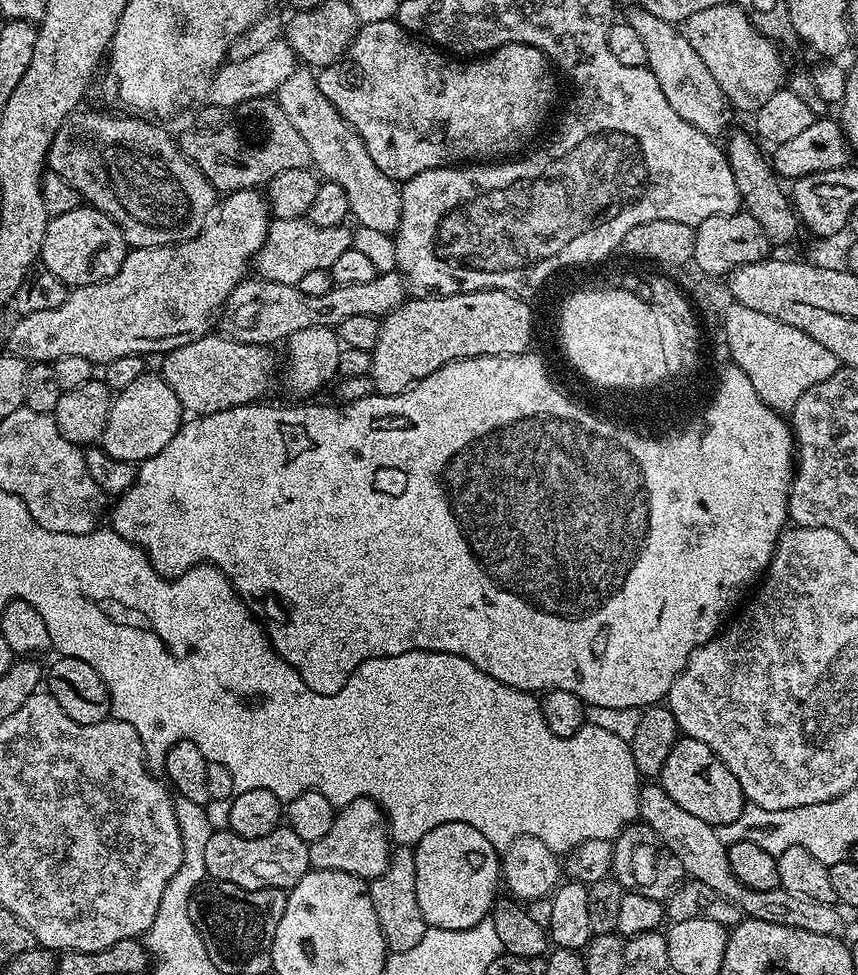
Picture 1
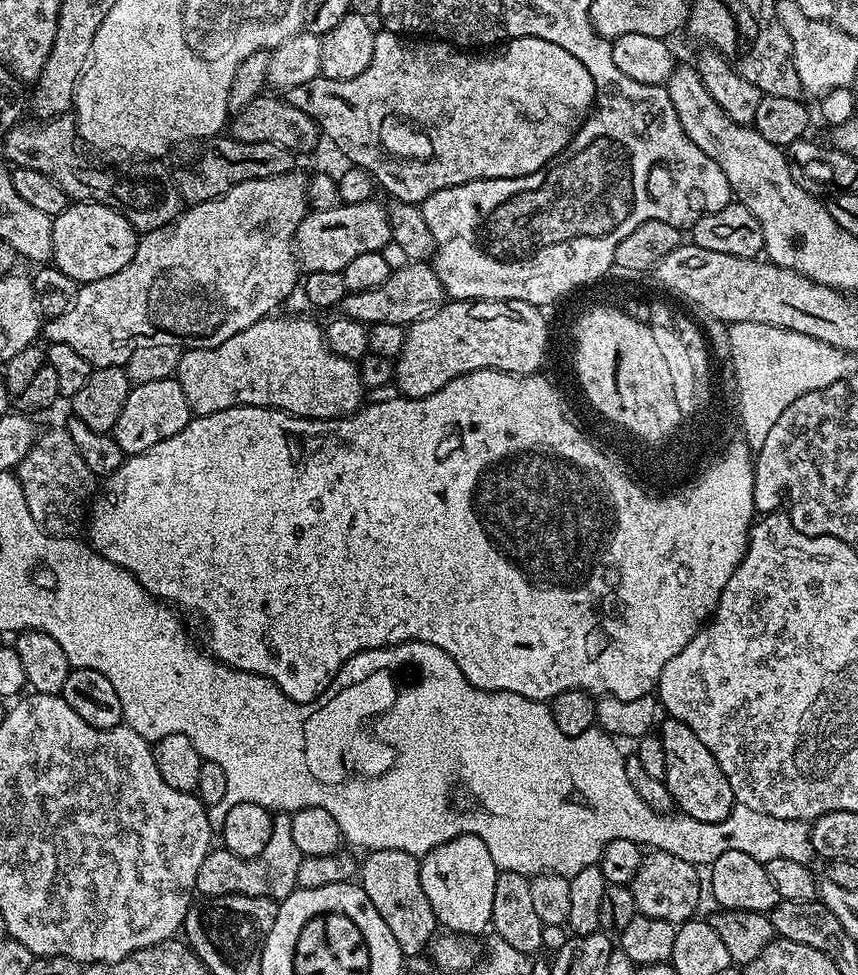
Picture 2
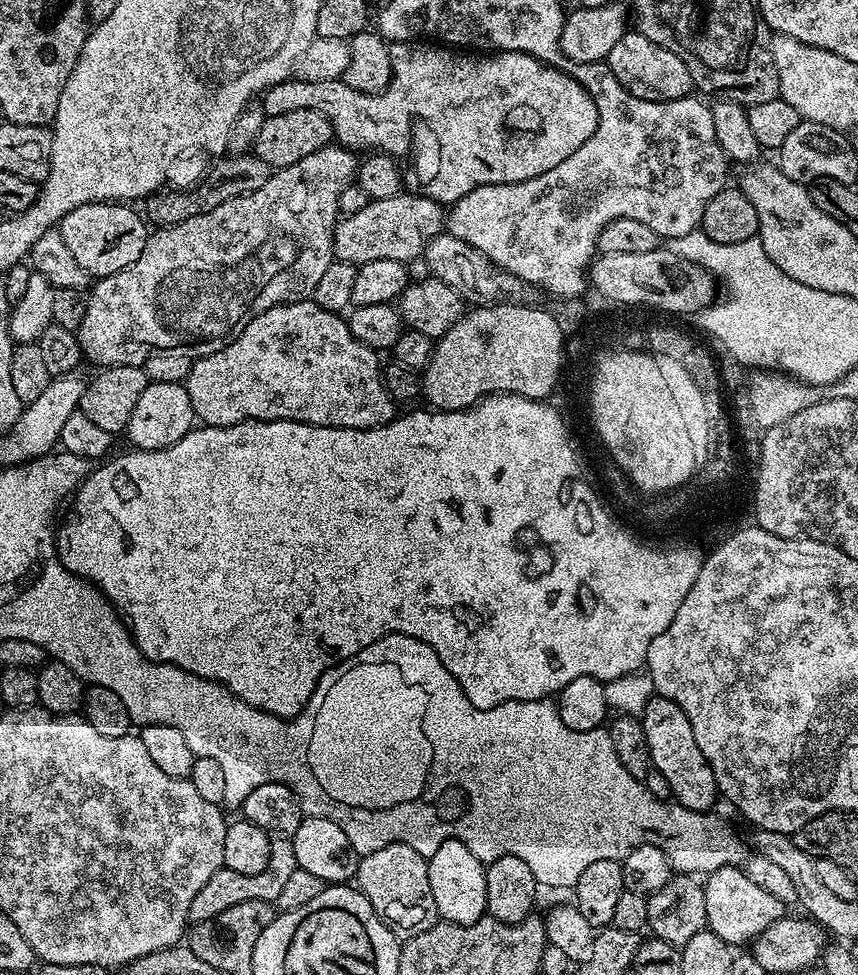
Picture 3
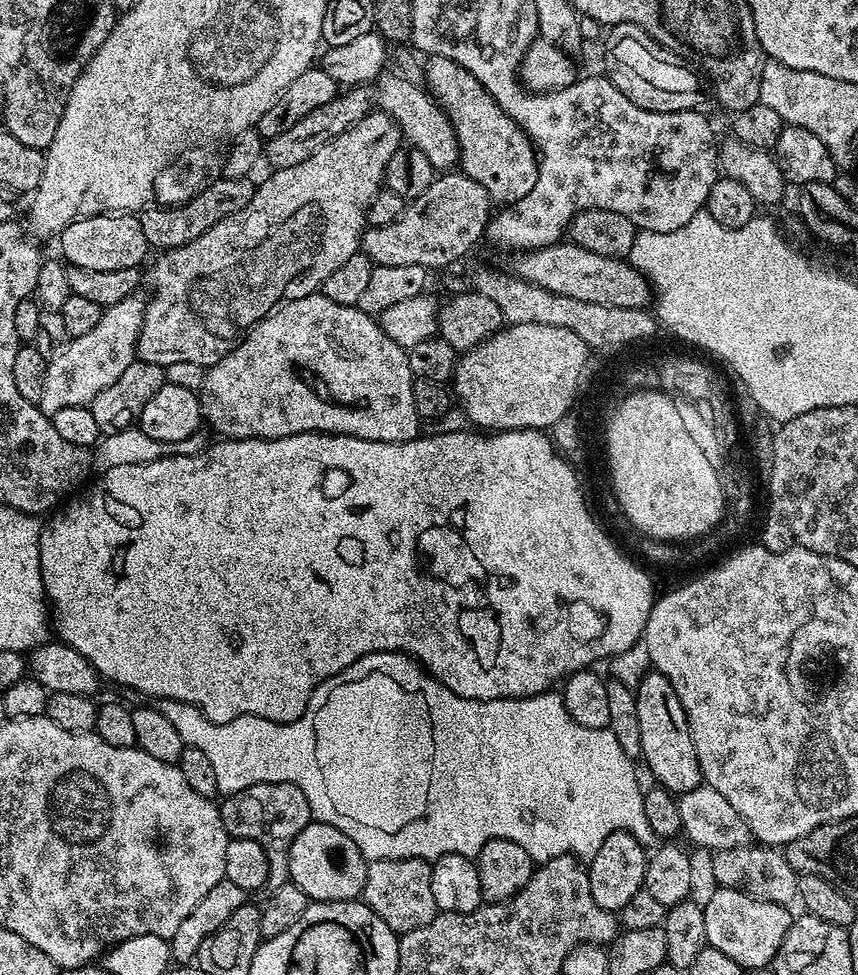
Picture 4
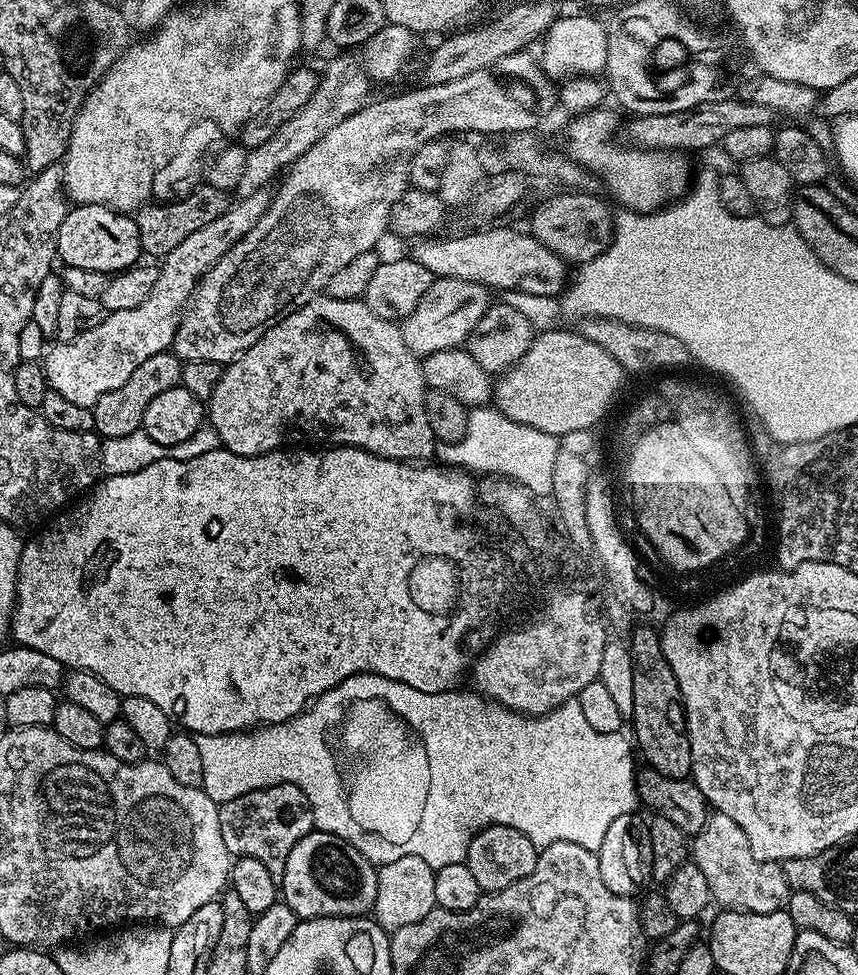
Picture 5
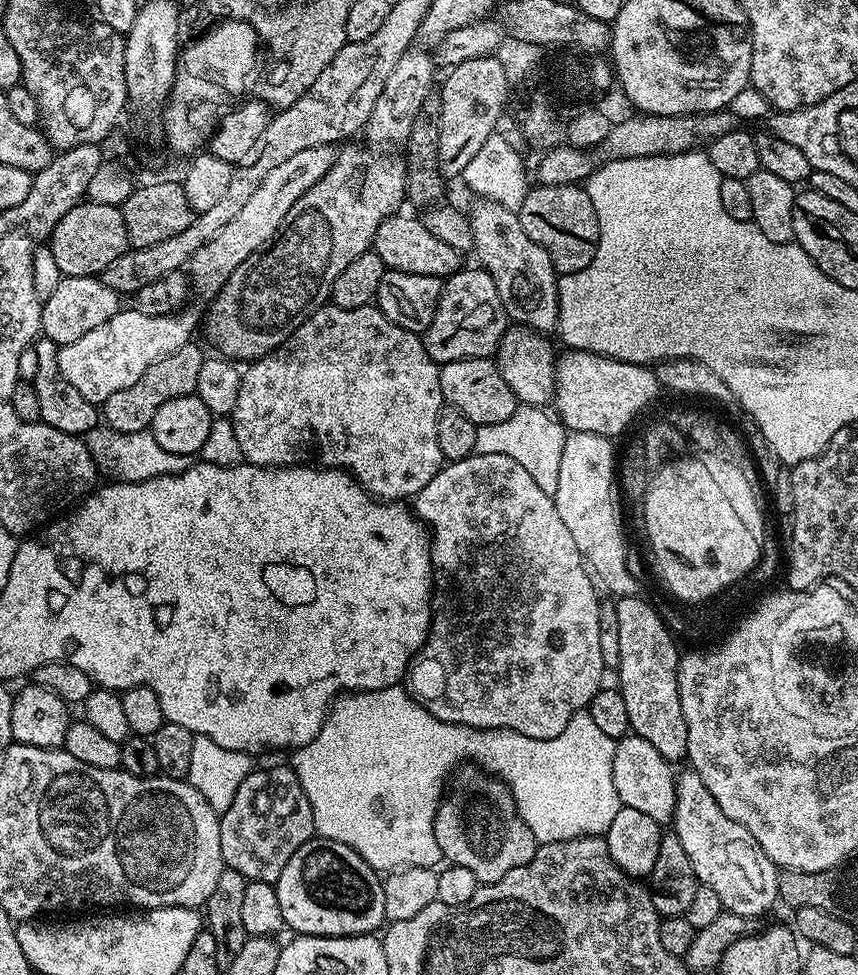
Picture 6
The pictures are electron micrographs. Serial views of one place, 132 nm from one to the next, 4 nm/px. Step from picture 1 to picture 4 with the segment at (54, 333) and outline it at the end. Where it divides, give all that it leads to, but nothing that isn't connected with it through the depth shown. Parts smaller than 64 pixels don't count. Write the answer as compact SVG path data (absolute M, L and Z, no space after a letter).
M373 110L366 118L362 118L362 122L350 126L350 130L346 130L346 134L338 134L338 138L326 142L326 146L322 146L317 152L310 154L310 158L306 158L306 162L298 162L298 166L275 169L271 173L273 176L268 176L264 181L259 181L256 184L256 192L246 207L222 218L222 222L210 226L210 230L206 230L206 234L194 238L192 242L186 242L184 246L161 251L157 255L160 257L153 262L152 269L146 272L147 283L148 280L152 283L152 297L147 297L144 306L142 330L136 339L137 357L146 362L160 364L164 369L174 362L196 362L203 366L211 366L218 363L226 354L230 354L230 350L234 350L234 346L240 343L241 338L263 316L273 311L289 293L291 298L302 298L309 296L311 292L319 292L322 282L326 282L326 278L330 278L330 274L334 274L334 270L338 270L338 266L342 266L342 262L347 262L355 252L361 251L362 237L368 219L368 207L372 199L385 187L384 171L390 158L401 147L402 137L399 126L384 112Z

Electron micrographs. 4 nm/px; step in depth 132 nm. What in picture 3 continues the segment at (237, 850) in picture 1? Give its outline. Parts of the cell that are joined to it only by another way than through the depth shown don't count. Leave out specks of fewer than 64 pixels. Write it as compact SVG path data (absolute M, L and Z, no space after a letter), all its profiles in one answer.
M268 784L259 786L252 794L245 798L242 807L243 819L254 822L254 826L262 826L270 838L270 862L262 874L238 874L229 868L219 868L194 894L194 902L190 902L188 911L189 921L209 920L214 914L222 914L222 910L230 910L230 906L238 906L238 902L254 902L255 900L267 900L274 902L282 890L290 874L294 874L297 868L294 858L294 834L298 834L298 826L302 819L299 802L295 794L285 785Z

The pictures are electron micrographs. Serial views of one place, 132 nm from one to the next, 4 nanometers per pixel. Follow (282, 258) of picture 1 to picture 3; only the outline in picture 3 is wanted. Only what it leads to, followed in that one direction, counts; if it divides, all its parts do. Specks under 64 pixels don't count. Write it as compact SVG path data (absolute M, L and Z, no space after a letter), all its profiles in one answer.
M412 190L401 191L394 198L369 200L358 214L343 217L336 225L332 239L335 259L354 265L378 262L378 258L409 261L423 256L427 244L446 228L445 209L436 201Z

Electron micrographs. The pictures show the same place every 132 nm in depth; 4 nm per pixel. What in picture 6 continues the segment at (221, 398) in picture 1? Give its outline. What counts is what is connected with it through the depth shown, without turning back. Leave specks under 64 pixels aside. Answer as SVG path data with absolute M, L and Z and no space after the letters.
M329 303L319 308L292 331L286 342L282 342L274 351L260 357L259 360L251 361L243 369L240 380L237 404L231 412L230 419L234 426L234 434L238 438L241 457L258 468L311 464L321 468L343 468L361 488L368 491L369 496L385 502L404 502L417 496L422 486L426 486L426 482L430 482L430 478L434 478L434 474L438 474L446 463L442 450L438 450L438 414L440 409L445 407L440 385L440 365L432 361L430 354L424 349L423 339L417 333L390 322L390 318L382 315L380 309L375 306L346 310Z

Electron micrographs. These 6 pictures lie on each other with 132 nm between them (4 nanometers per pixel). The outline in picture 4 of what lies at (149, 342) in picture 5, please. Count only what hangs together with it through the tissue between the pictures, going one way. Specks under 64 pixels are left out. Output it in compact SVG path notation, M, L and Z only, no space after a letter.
M139 295L122 298L114 306L104 309L102 318L89 332L73 336L53 360L49 360L46 383L42 386L42 398L38 407L43 412L53 413L65 406L88 406L92 399L106 386L122 375L122 370L137 359L136 339L142 330L145 301Z

